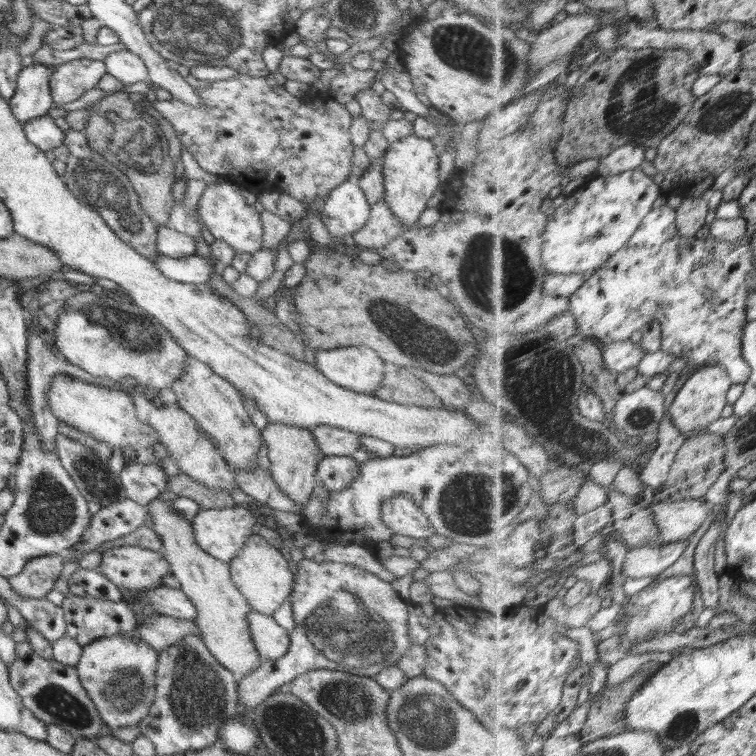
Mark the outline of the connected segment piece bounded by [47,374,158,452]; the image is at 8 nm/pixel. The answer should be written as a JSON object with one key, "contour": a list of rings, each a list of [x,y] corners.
{"contour":[[[54,375],[48,387],[47,404],[59,422],[112,448],[135,452],[158,443],[158,434],[148,424],[138,420],[130,395],[117,389],[106,389],[94,383],[82,382],[80,375]]]}

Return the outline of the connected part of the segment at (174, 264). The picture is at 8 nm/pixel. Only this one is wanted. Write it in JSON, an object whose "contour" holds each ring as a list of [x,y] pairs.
{"contour":[[[198,254],[182,258],[160,255],[155,265],[170,280],[186,284],[204,284],[210,282],[210,277],[214,273],[214,262],[215,260],[206,260]]]}

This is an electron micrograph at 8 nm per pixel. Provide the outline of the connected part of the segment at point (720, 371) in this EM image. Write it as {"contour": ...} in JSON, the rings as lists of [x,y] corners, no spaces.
{"contour":[[[706,366],[688,378],[670,408],[672,423],[684,434],[702,431],[722,419],[724,408],[730,404],[729,394],[734,381],[724,366]]]}

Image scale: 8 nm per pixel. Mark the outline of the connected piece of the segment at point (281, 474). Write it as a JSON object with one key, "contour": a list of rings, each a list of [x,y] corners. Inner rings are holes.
{"contour":[[[271,422],[260,431],[263,445],[268,447],[270,458],[269,476],[296,506],[304,508],[312,496],[312,490],[319,484],[316,478],[317,465],[325,455],[316,447],[308,429],[287,426],[282,422]]]}

